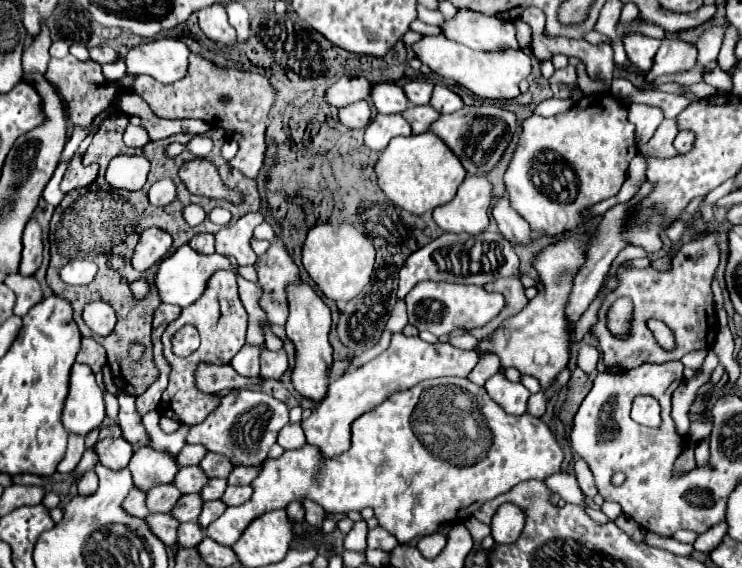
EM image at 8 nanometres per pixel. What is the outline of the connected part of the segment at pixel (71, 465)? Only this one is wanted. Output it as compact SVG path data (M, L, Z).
M70 434L70 438L68 438L68 450L66 450L64 460L58 464L58 472L72 472L76 468L76 464L80 462L84 450L86 450L84 448L84 438Z

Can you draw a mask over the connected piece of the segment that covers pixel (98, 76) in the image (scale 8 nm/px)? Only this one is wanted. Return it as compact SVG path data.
M66 56L62 60L52 58L50 64L48 64L46 80L50 84L54 84L60 90L60 94L66 98L68 108L70 108L70 118L72 118L74 126L90 124L94 120L94 116L98 116L100 112L104 112L104 110L108 110L112 106L112 102L116 100L118 94L126 92L126 88L118 86L116 82L108 82L102 76L101 66L98 63L92 62L92 60L80 62L74 56Z

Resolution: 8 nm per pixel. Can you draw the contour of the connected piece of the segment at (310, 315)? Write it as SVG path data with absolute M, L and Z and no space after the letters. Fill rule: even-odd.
M306 282L290 284L288 286L288 320L286 320L286 336L296 346L296 368L292 372L294 388L310 398L320 402L326 396L328 384L330 384L330 364L332 364L332 346L328 342L330 332L330 308L324 304L324 300L314 292L314 288Z

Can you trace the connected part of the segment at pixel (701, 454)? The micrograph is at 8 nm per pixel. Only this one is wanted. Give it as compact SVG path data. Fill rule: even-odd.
M700 440L696 444L696 466L704 466L710 458L710 446L708 446L708 440Z

